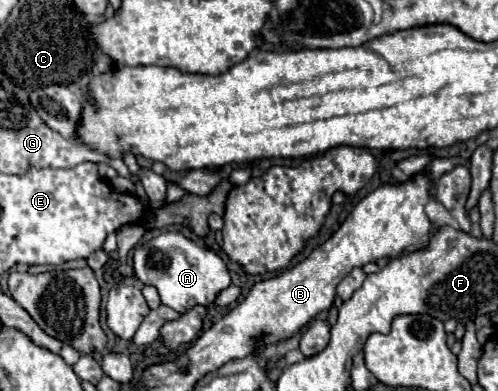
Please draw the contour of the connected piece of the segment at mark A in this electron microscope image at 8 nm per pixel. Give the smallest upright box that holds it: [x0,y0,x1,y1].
[134,231,230,313]

